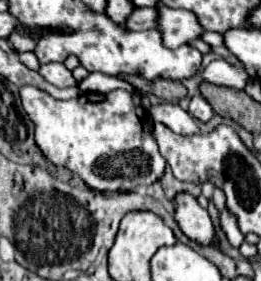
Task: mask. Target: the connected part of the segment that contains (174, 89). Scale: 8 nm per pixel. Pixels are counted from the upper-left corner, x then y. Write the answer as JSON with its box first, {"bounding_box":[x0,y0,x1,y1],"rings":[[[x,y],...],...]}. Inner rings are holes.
{"bounding_box":[145,79,187,101],"rings":[[[157,79],[157,81],[147,81],[147,87],[145,87],[149,93],[153,93],[155,97],[159,99],[165,99],[165,101],[179,101],[181,97],[187,95],[185,87],[179,83],[179,81],[171,81],[171,79]]]}

